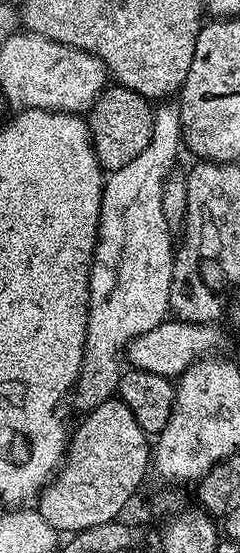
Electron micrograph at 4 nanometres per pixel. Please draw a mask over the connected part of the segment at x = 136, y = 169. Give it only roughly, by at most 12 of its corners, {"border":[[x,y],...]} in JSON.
{"border":[[178,102],[103,180],[79,413],[116,398],[127,346],[171,311],[161,189]]}

